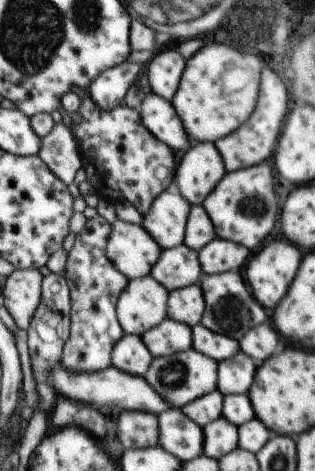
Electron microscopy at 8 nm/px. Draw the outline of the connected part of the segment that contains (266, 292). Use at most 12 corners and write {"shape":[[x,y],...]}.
{"shape":[[273,240],[254,251],[243,272],[261,306],[288,291],[299,250]]}

